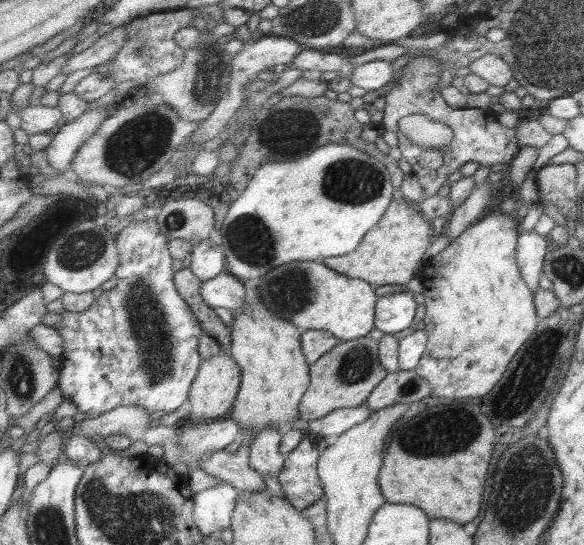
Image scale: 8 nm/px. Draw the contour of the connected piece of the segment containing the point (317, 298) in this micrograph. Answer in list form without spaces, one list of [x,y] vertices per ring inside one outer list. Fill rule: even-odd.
[[[315,261],[285,263],[269,270],[256,286],[262,304],[275,315],[286,319],[300,331],[330,331],[339,341],[367,336],[374,328],[374,305],[377,296],[372,284],[350,278]]]

